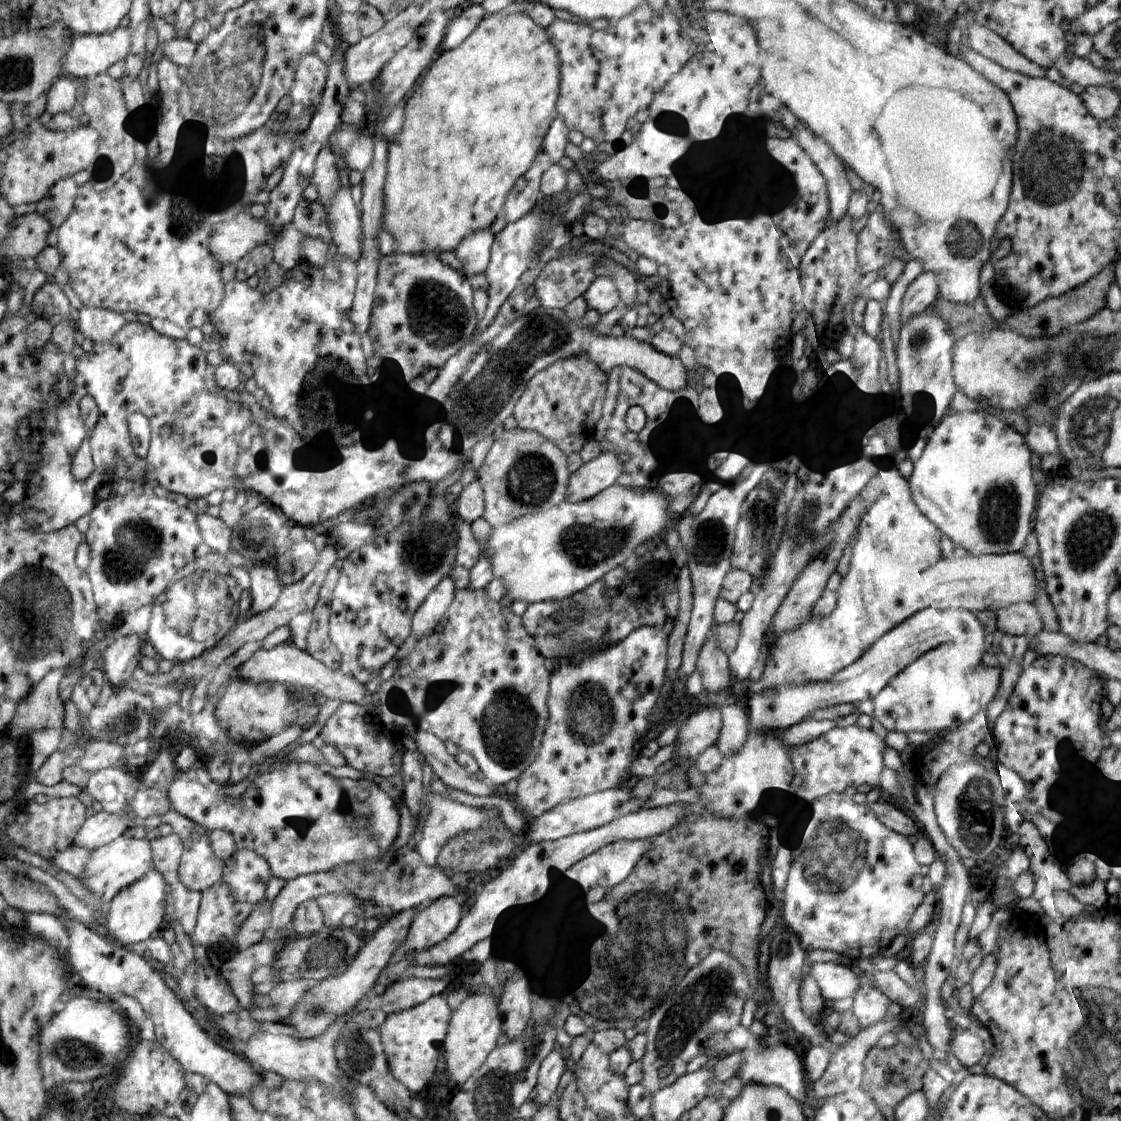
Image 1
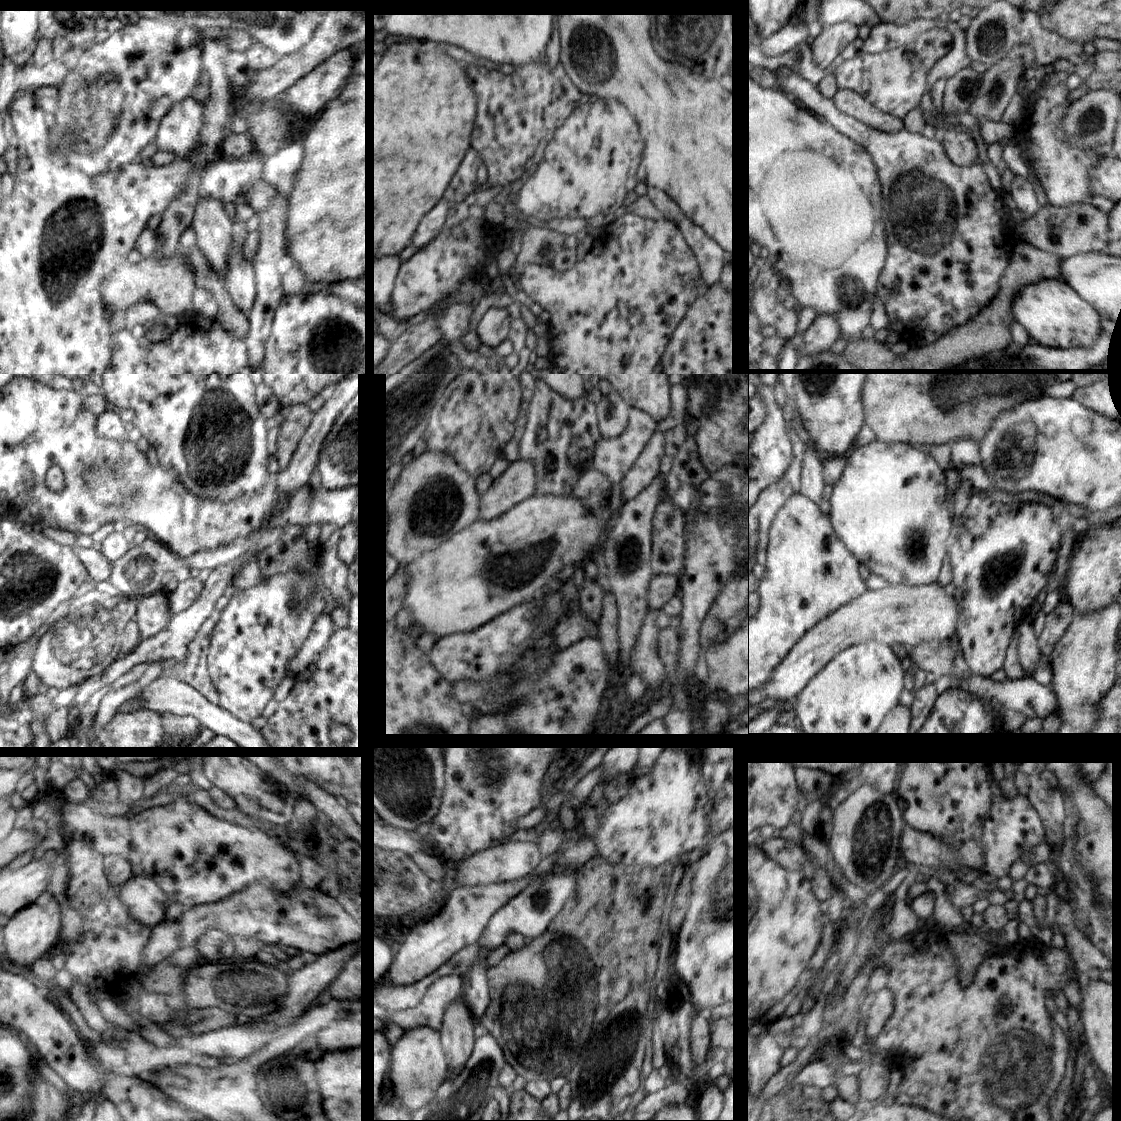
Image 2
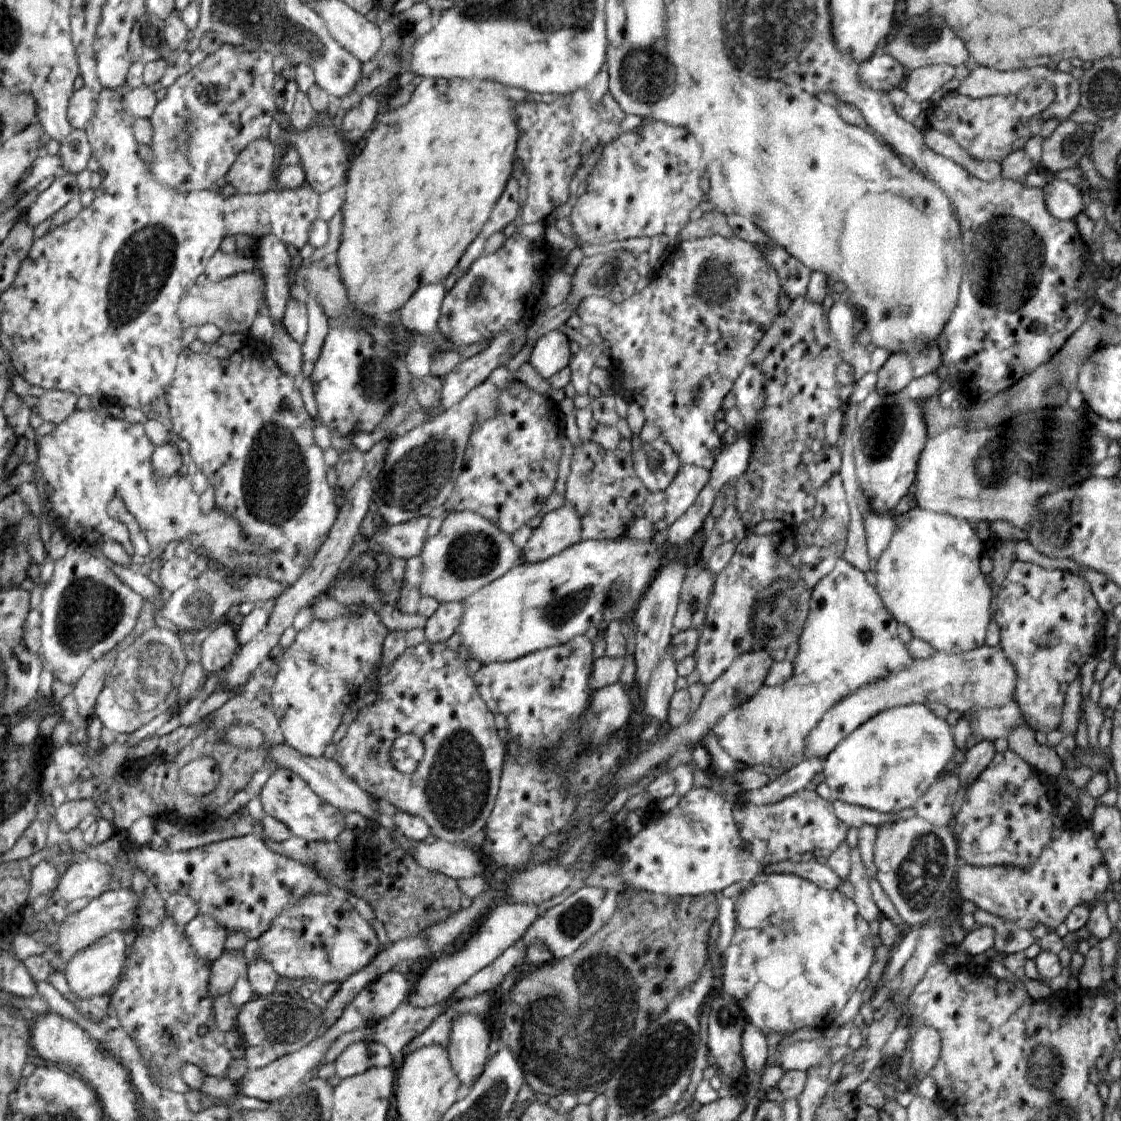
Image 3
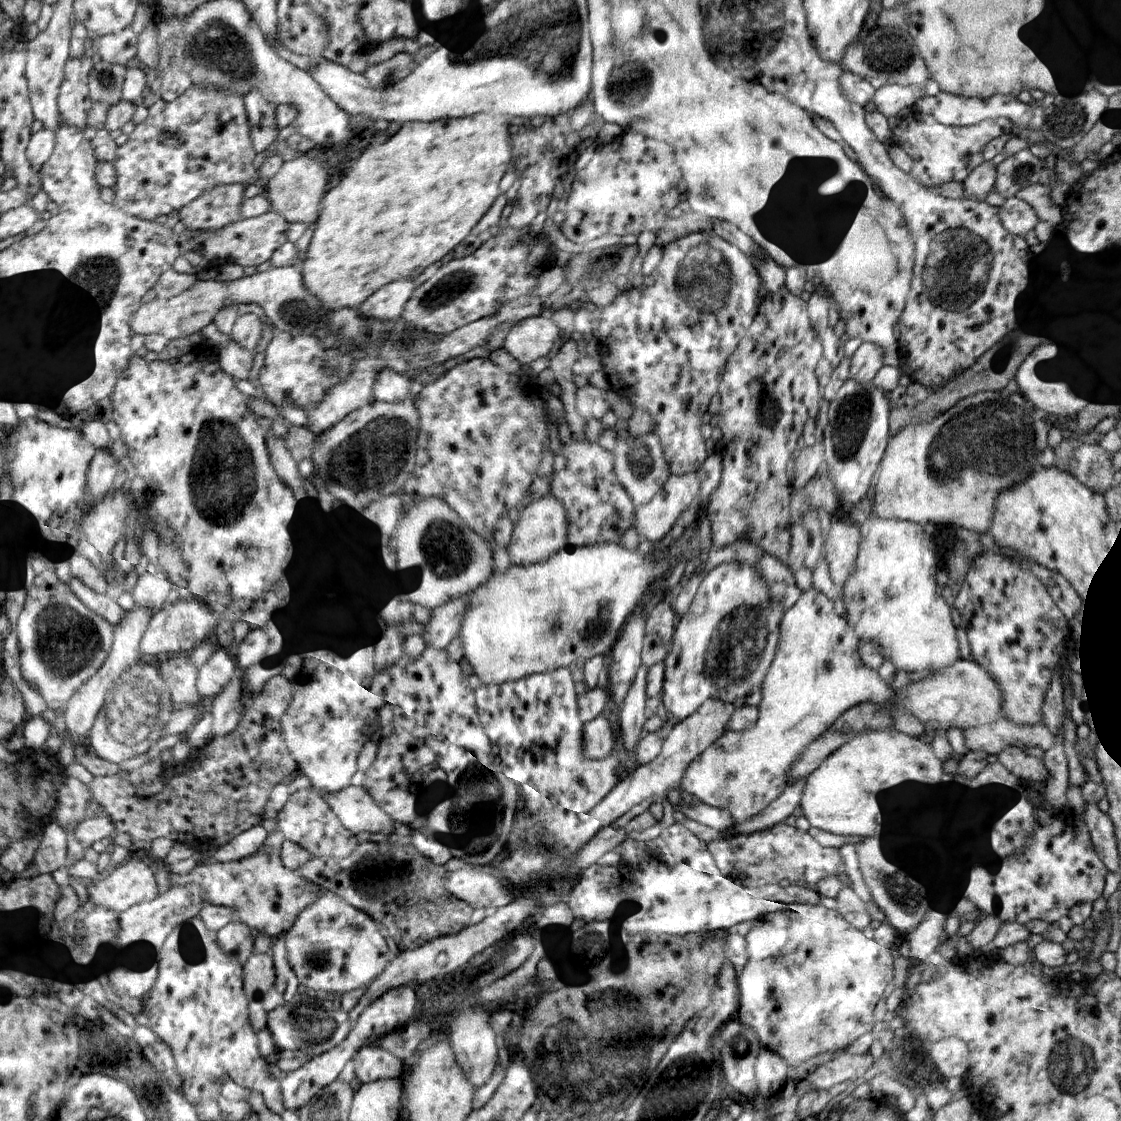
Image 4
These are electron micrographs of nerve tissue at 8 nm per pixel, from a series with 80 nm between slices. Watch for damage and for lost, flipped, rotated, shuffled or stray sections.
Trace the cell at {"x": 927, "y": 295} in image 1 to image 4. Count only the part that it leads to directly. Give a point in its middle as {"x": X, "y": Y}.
{"x": 868, "y": 360}

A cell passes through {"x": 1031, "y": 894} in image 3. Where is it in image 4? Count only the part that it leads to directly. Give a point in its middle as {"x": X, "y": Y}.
{"x": 1059, "y": 870}

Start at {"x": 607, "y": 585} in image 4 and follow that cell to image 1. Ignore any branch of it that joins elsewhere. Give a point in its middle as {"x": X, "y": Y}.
{"x": 549, "y": 556}

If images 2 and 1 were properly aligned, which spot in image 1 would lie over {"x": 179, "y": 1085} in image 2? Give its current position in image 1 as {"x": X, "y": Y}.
{"x": 278, "y": 1058}

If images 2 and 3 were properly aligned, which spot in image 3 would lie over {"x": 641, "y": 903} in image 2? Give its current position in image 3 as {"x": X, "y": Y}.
{"x": 680, "y": 926}

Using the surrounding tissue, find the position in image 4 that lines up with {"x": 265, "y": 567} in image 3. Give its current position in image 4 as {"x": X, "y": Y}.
{"x": 218, "y": 572}

